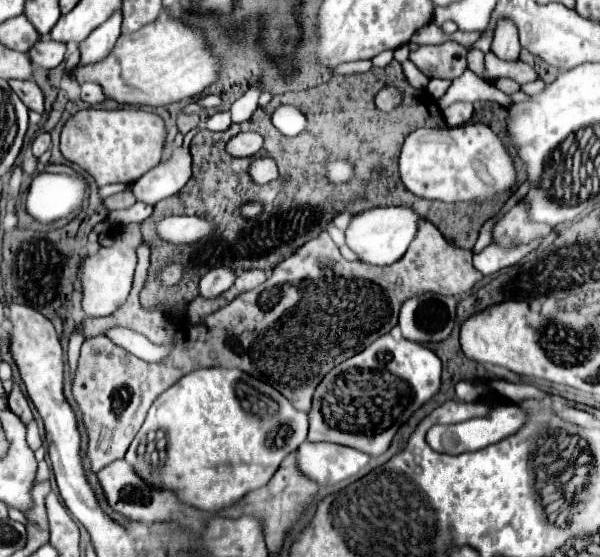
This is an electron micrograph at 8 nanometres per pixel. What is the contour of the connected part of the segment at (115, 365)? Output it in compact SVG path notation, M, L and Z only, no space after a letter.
M420 219L418 235L408 247L406 255L388 267L346 261L340 255L336 243L330 239L328 231L322 231L316 239L304 243L288 259L280 261L272 271L272 275L260 287L240 293L234 301L230 301L226 307L218 309L216 313L204 317L204 321L200 323L186 321L186 327L182 327L182 319L168 317L162 307L146 309L146 311L156 311L156 315L152 315L152 327L156 327L156 339L168 339L168 343L172 345L172 351L166 359L158 363L146 363L130 355L128 351L116 347L106 335L98 335L82 343L72 393L82 409L82 421L90 435L88 457L92 463L92 471L100 471L112 461L122 459L126 455L128 445L140 431L154 399L194 369L216 367L216 365L242 369L252 377L258 377L270 383L272 387L276 387L296 409L308 411L314 389L322 381L322 377L332 367L364 351L370 343L374 343L378 337L388 333L396 325L400 305L402 309L400 309L398 325L402 329L402 335L416 343L438 343L444 341L454 329L456 305L458 305L454 295L462 295L470 291L480 279L482 275L472 265L472 251L450 245L430 221Z

